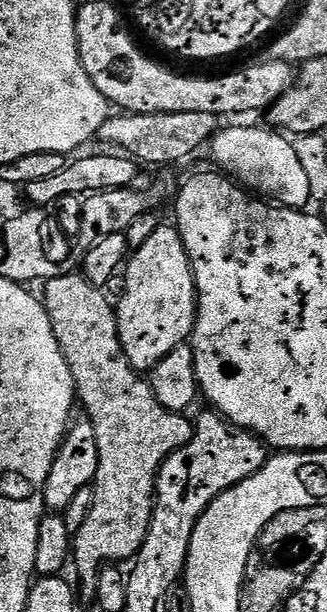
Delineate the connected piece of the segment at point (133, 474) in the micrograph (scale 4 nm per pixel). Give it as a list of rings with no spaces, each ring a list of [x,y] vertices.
[[[75,272],[75,274],[59,273],[57,277],[49,279],[44,287],[46,287],[44,305],[47,312],[50,313],[50,323],[56,332],[56,340],[64,352],[66,362],[70,365],[77,397],[80,399],[81,405],[82,402],[86,405],[86,410],[90,413],[87,414],[88,421],[96,428],[96,444],[100,444],[100,468],[96,472],[92,483],[94,488],[94,503],[90,509],[88,520],[84,520],[84,524],[77,530],[72,538],[72,562],[75,567],[78,565],[78,578],[82,581],[82,590],[84,593],[94,596],[98,593],[98,576],[102,567],[107,564],[122,564],[125,558],[127,558],[127,560],[133,559],[146,542],[146,537],[150,531],[150,519],[154,517],[158,472],[162,469],[166,459],[169,458],[171,454],[174,454],[177,450],[189,444],[194,435],[195,423],[191,421],[191,419],[189,422],[189,420],[186,419],[187,415],[185,413],[164,408],[164,404],[160,404],[160,400],[156,400],[156,396],[152,392],[149,381],[147,381],[139,371],[134,369],[134,366],[128,360],[128,356],[122,347],[120,332],[118,331],[118,316],[115,303],[113,301],[109,302],[109,300],[106,299],[107,291],[105,289],[94,286],[93,283],[89,282],[85,276],[78,272]]]

